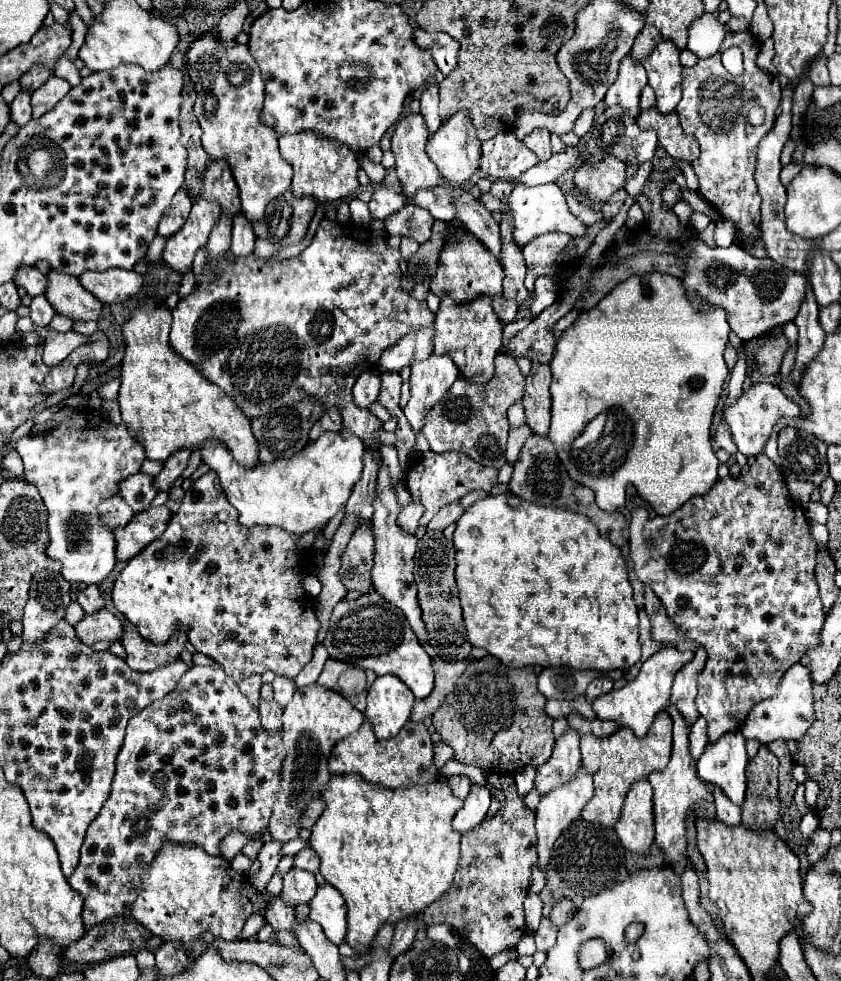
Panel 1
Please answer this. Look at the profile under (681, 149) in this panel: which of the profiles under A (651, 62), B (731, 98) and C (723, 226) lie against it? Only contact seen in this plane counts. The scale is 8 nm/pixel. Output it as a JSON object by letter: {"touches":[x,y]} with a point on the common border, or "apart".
{"A":{"touches":[663,112]},"B":{"touches":[690,134]},"C":"apart"}

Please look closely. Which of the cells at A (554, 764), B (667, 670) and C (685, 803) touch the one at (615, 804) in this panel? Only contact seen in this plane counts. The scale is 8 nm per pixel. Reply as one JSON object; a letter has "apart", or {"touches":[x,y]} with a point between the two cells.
{"A":{"touches":[579,749]},"B":{"touches":[648,729]},"C":{"touches":[671,746]}}

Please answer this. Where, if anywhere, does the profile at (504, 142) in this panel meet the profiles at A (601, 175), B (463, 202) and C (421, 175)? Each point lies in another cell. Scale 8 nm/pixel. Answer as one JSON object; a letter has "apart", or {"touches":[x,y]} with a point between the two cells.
{"A":"apart","B":"apart","C":"apart"}

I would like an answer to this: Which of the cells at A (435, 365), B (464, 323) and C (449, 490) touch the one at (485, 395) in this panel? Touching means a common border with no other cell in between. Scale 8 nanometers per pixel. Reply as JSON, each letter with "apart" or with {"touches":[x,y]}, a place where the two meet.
{"A":{"touches":[437,402]},"B":{"touches":[491,376]},"C":{"touches":[467,455]}}

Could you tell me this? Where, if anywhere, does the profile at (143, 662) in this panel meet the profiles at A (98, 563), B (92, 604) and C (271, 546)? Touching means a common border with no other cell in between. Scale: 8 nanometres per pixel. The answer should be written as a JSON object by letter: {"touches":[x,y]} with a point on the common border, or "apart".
{"A":"apart","B":"apart","C":{"touches":[151,640]}}

